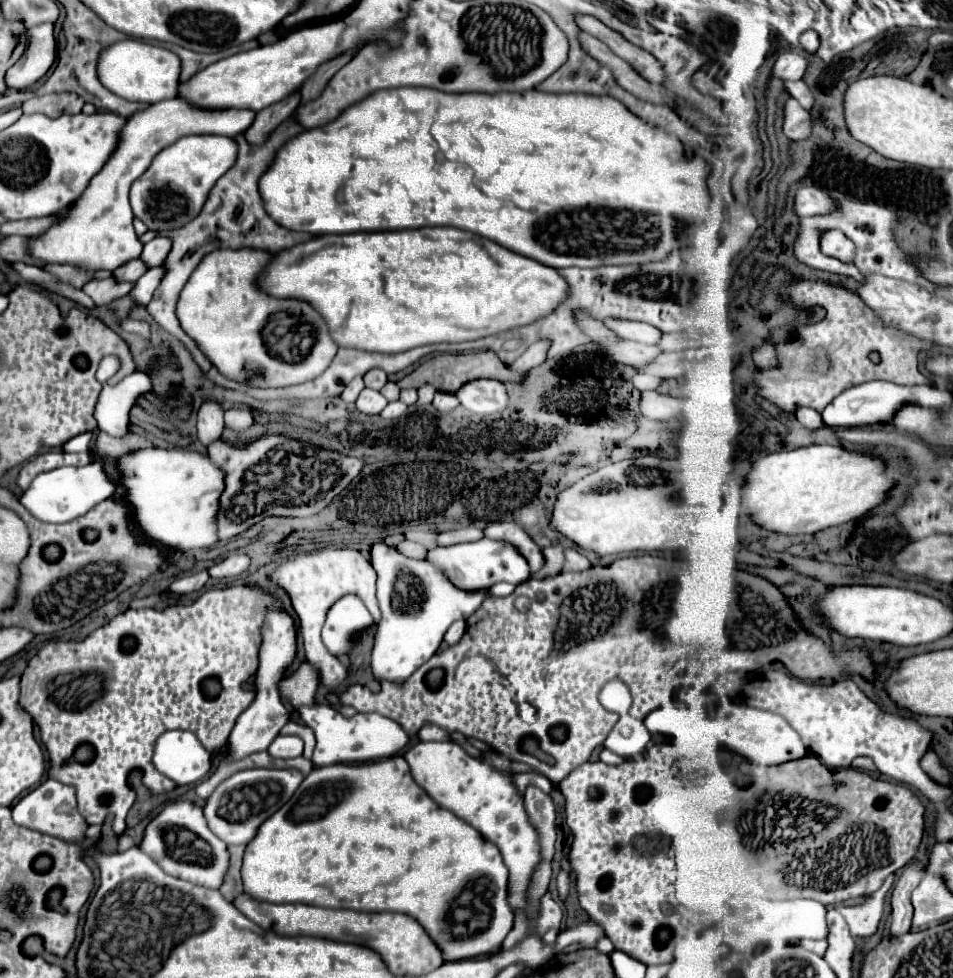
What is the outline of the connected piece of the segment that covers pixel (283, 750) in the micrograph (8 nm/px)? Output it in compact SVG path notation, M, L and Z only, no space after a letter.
M278 735L270 747L268 747L268 753L270 757L274 759L292 759L292 757L298 757L298 753L302 753L304 749L304 741L300 737L292 735Z

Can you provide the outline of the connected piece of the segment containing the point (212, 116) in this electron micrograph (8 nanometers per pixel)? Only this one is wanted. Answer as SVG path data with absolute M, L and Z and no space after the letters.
M182 97L168 99L162 103L154 103L148 109L134 113L128 117L122 139L110 161L104 169L90 181L84 195L74 205L74 213L62 221L62 225L54 225L50 233L36 237L30 241L30 253L46 263L72 263L86 265L86 269L110 269L114 271L122 263L140 257L142 243L138 241L132 227L132 207L128 201L128 193L132 183L150 167L152 159L168 145L178 141L184 135L226 135L236 137L244 133L254 123L256 113L250 109L202 109Z

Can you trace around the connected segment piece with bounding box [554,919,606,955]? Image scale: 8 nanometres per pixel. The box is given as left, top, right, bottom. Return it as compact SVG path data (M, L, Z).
M586 921L580 923L572 929L560 931L554 943L554 955L558 953L574 953L578 949L586 949L586 947L594 947L598 943L598 939L602 939L606 933L602 929L600 923L596 921Z

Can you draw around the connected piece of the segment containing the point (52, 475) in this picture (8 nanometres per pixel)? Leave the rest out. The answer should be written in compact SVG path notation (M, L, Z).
M94 461L86 467L58 467L48 473L40 473L32 481L30 489L22 495L22 505L38 519L44 519L48 523L66 523L76 517L82 517L100 501L112 497L116 489L118 483L108 477L100 461Z

